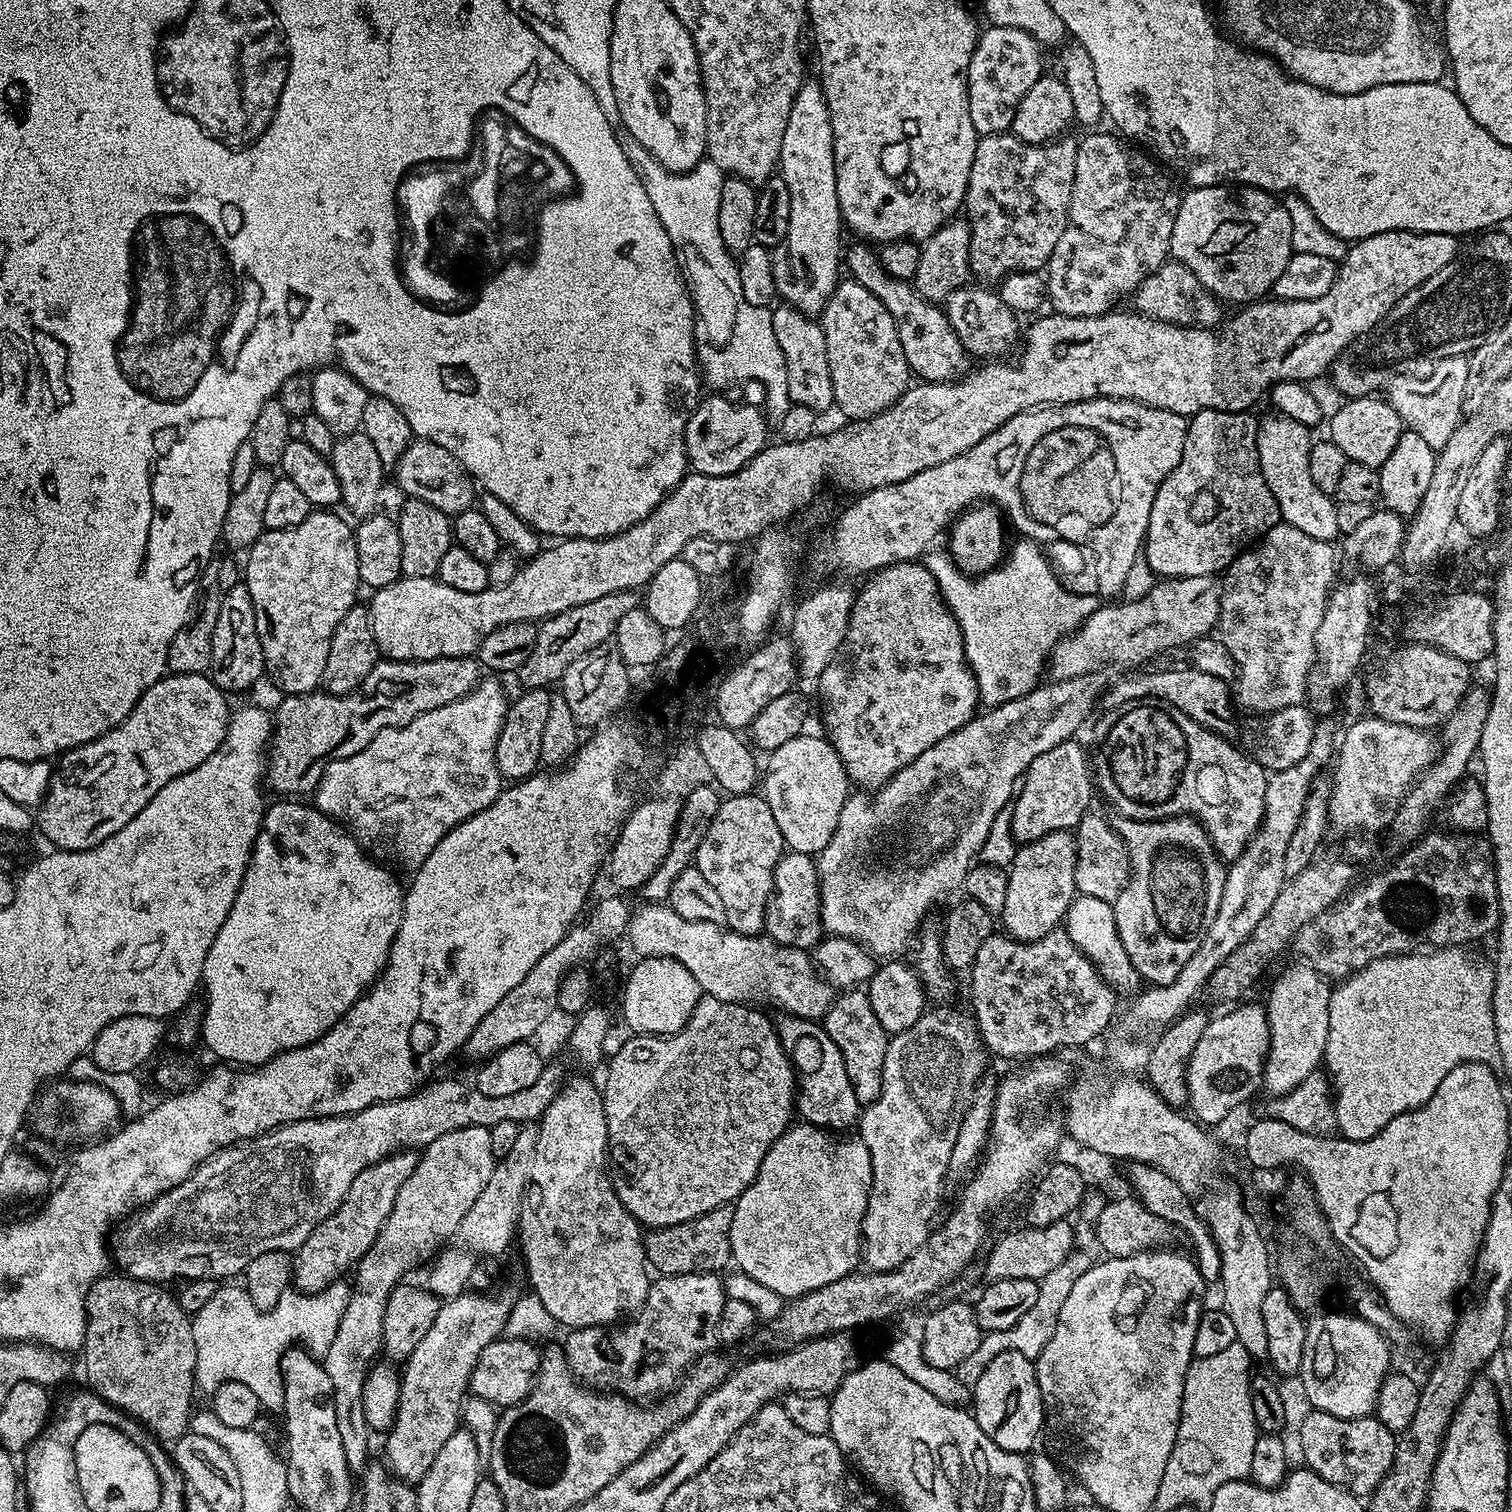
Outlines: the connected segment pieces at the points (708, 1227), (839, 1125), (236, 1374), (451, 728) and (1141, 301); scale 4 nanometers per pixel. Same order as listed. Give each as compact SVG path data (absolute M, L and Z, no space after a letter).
M715 1208L693 1220L675 1224L669 1228L657 1228L644 1236L644 1255L660 1276L677 1276L695 1272L719 1273L720 1268L727 1269L730 1264L730 1222L732 1208Z
M784 1014L779 1017L778 1031L780 1041L787 1052L792 1067L796 1071L798 1091L794 1108L800 1112L809 1124L817 1124L829 1130L848 1130L857 1123L862 1111L858 1098L854 1098L854 1086L850 1086L850 1078L846 1074L846 1066L842 1062L842 1054L838 1046L826 1034L826 1030L817 1021L807 1020L801 1016Z
M343 1279L333 1280L316 1293L289 1290L278 1298L269 1312L258 1310L250 1302L250 1294L243 1286L220 1286L204 1307L191 1317L196 1347L197 1389L210 1394L222 1382L237 1380L258 1394L261 1409L272 1414L283 1413L284 1380L280 1359L297 1342L315 1358L323 1358L328 1353L352 1293L351 1287L344 1283Z
M481 679L480 683L462 698L458 698L446 706L438 706L438 710L430 710L426 714L414 718L414 722L410 722L406 726L382 730L367 746L358 750L358 754L350 754L350 758L332 760L330 766L326 766L326 770L316 787L314 793L315 807L331 816L333 820L345 825L360 843L360 847L381 865L393 866L392 864L397 864L398 867L409 868L409 870L420 868L422 862L426 862L426 858L430 858L434 846L438 846L438 842L442 842L442 838L451 828L458 826L463 820L470 818L476 812L481 812L486 806L490 806L502 791L502 777L500 771L496 768L496 743L508 713L510 700L509 697L504 697L504 688L496 680L499 679Z
M1166 262L1154 274L1150 274L1137 286L1134 293L1135 311L1144 316L1152 316L1156 320L1165 320L1168 324L1183 324L1198 328L1215 329L1221 323L1221 301L1215 294L1206 290L1202 282L1185 266L1175 262Z

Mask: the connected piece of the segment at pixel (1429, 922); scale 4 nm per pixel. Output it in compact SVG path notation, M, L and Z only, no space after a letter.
M1429 831L1420 836L1415 843L1403 849L1405 852L1389 868L1374 873L1365 884L1357 883L1339 902L1302 926L1296 935L1294 948L1308 959L1305 961L1321 976L1332 982L1343 982L1352 973L1360 972L1367 964L1383 956L1468 946L1464 944L1471 940L1480 940L1488 935L1491 937L1500 926L1492 845L1480 834L1447 831Z

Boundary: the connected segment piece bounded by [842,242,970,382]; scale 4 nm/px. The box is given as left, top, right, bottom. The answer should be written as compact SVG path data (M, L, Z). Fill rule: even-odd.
M856 243L860 244L852 244L849 248L847 245L846 251L842 256L843 263L846 265L847 275L862 286L866 286L866 290L870 290L875 294L886 306L886 310L890 310L890 314L896 320L898 342L902 342L902 354L906 354L906 362L908 363L909 369L911 369L915 375L917 372L917 374L920 375L917 377L924 382L955 382L959 380L961 376L969 371L970 357L968 353L964 351L958 334L954 334L945 309L941 307L939 303L922 298L909 281L899 280L891 276L880 264L879 255L877 255L873 249L872 252L868 249L871 247L869 247L867 243Z

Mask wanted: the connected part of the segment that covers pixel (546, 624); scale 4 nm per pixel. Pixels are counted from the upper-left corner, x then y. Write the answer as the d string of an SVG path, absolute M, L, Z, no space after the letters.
M637 591L615 592L605 597L594 598L593 602L571 607L562 614L550 616L537 625L534 646L526 662L516 673L517 677L530 680L533 687L547 687L550 682L561 681L564 672L575 658L592 649L603 647L614 635L618 621L629 610L639 607L640 596Z

